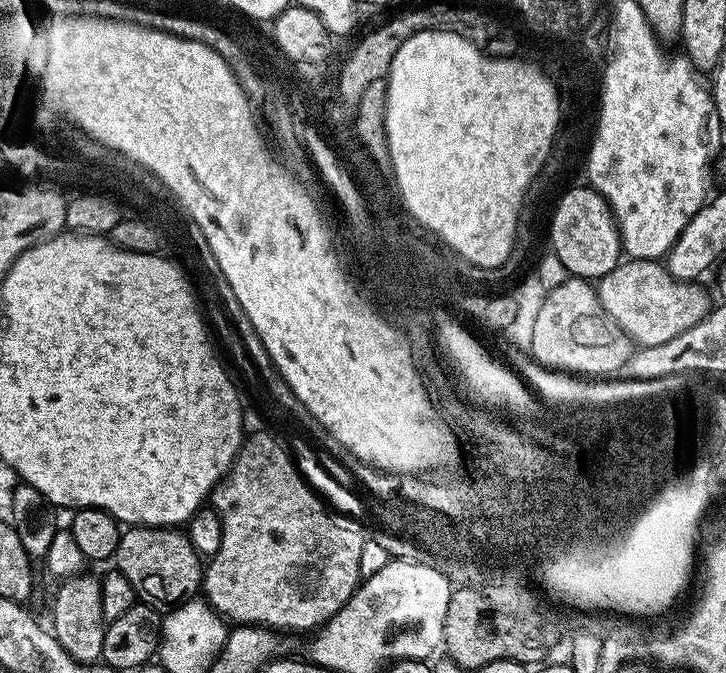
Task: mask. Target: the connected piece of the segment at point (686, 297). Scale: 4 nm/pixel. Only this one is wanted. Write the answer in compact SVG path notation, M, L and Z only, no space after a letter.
M631 258L617 264L614 270L598 280L600 301L608 317L633 342L646 347L669 342L676 335L705 320L710 311L710 303L700 286L696 282L673 279L663 263Z

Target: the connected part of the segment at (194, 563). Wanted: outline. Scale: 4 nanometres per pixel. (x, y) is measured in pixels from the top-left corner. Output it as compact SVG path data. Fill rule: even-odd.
M147 526L125 527L121 531L120 541L116 547L114 568L115 571L120 572L127 578L130 586L134 586L134 590L145 601L155 602L157 605L179 605L181 602L195 597L202 588L202 557L194 550L194 546L189 542L187 535L172 526L167 528L149 528Z

